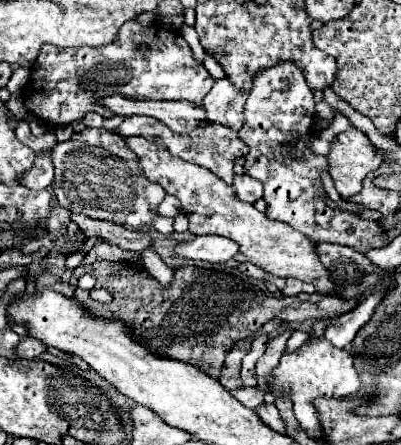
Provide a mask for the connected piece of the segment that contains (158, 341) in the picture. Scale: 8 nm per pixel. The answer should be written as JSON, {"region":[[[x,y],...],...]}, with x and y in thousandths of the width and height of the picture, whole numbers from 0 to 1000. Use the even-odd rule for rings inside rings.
{"region":[[[237,587],[232,596],[197,596],[182,604],[177,640],[187,645],[187,672],[207,681],[222,703],[312,721],[327,735],[332,757],[372,789],[486,820],[526,847],[546,847],[576,775],[606,757],[626,757],[661,721],[696,717],[706,726],[731,726],[766,717],[830,717],[870,703],[905,676],[805,658],[681,667],[661,663],[646,645],[626,640],[616,627],[576,613],[571,604],[531,609],[476,596],[446,600],[436,609],[436,631],[421,645],[401,645],[387,627],[367,622],[362,604],[342,604],[317,591]],[[207,613],[222,613],[242,627],[232,654],[267,654],[277,663],[267,681],[232,672],[227,654],[192,645],[192,631]]]}

